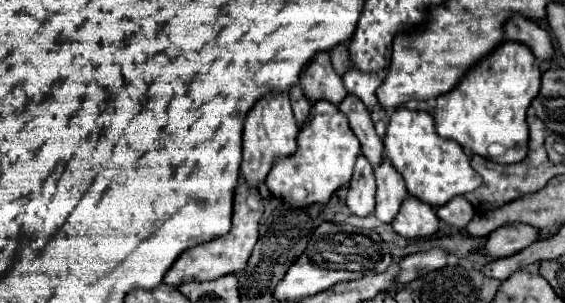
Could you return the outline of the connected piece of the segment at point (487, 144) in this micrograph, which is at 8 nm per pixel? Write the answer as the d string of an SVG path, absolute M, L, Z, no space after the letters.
M503 41L489 55L485 55L481 61L477 61L449 93L443 93L437 97L437 107L433 111L437 133L445 139L457 141L461 147L469 149L471 153L479 153L489 160L506 165L508 149L515 147L517 151L523 151L523 153L527 149L525 111L527 111L531 99L539 93L539 83L541 83L541 71L537 67L537 75L535 75L533 51L523 43Z

